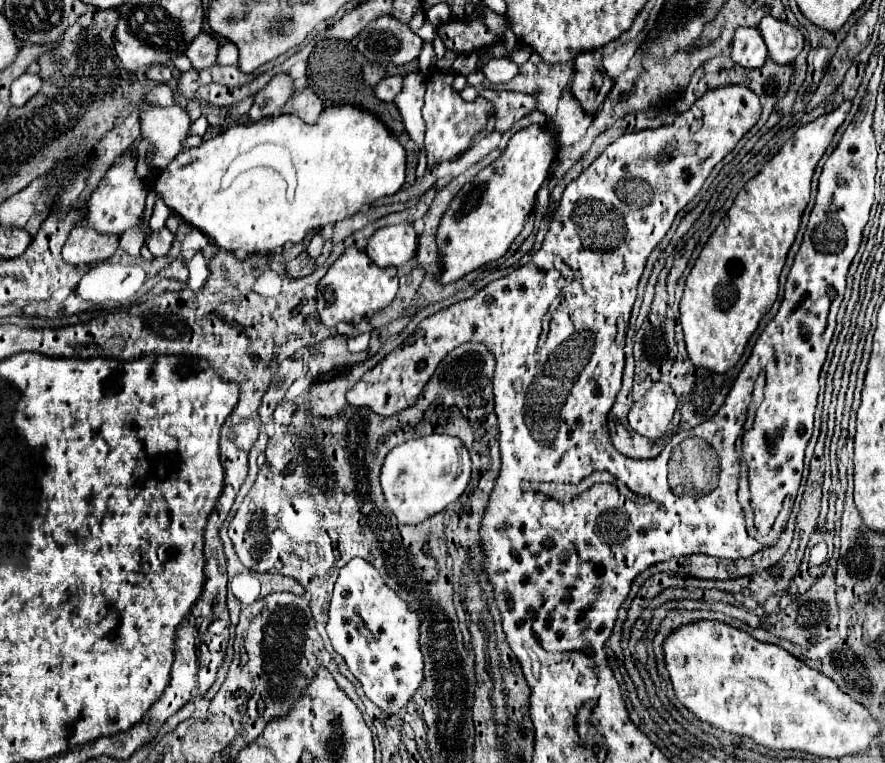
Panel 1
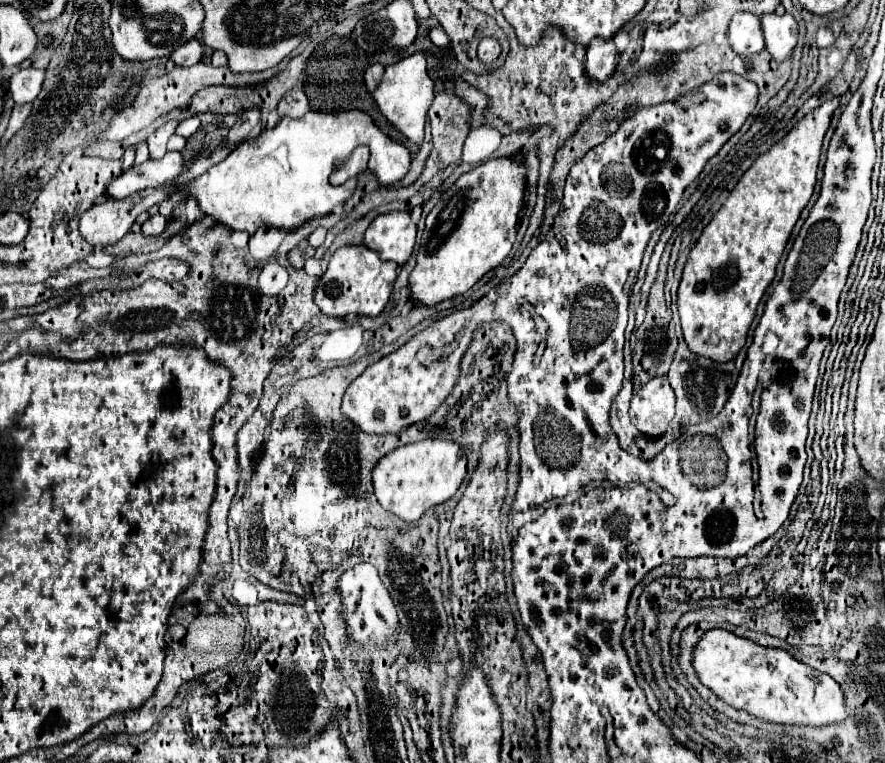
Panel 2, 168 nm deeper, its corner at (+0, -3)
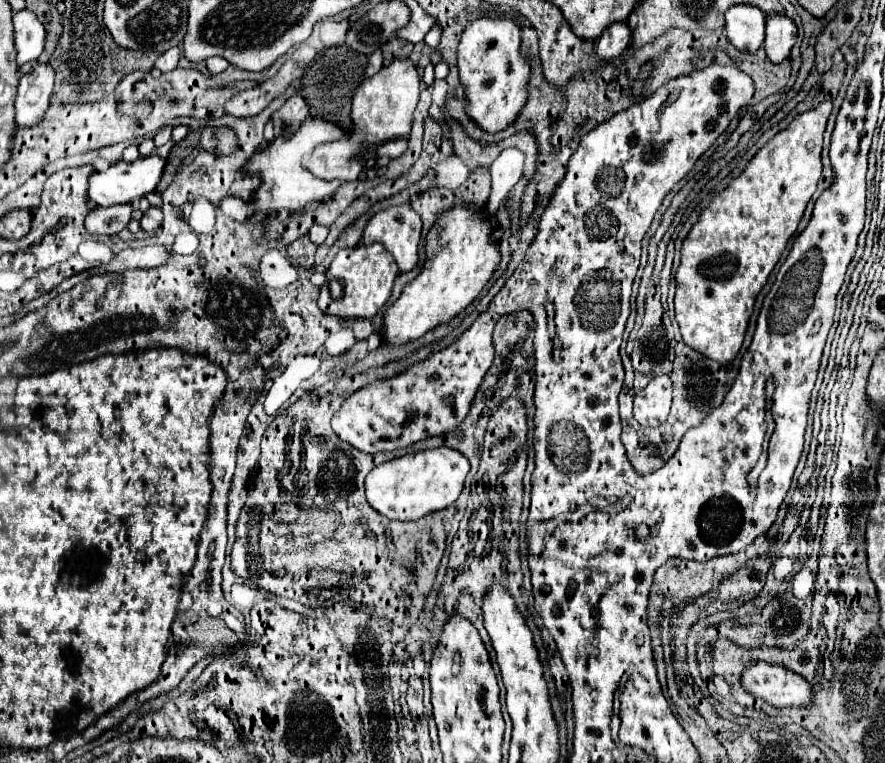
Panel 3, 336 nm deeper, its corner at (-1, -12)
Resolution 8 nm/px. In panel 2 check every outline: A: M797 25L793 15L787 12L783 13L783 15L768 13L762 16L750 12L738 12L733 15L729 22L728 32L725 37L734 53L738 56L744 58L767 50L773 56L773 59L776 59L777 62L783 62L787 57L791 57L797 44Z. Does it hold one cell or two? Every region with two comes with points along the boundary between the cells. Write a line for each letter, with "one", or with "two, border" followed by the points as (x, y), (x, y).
A: two, border (760, 16), (759, 20), (765, 49)

